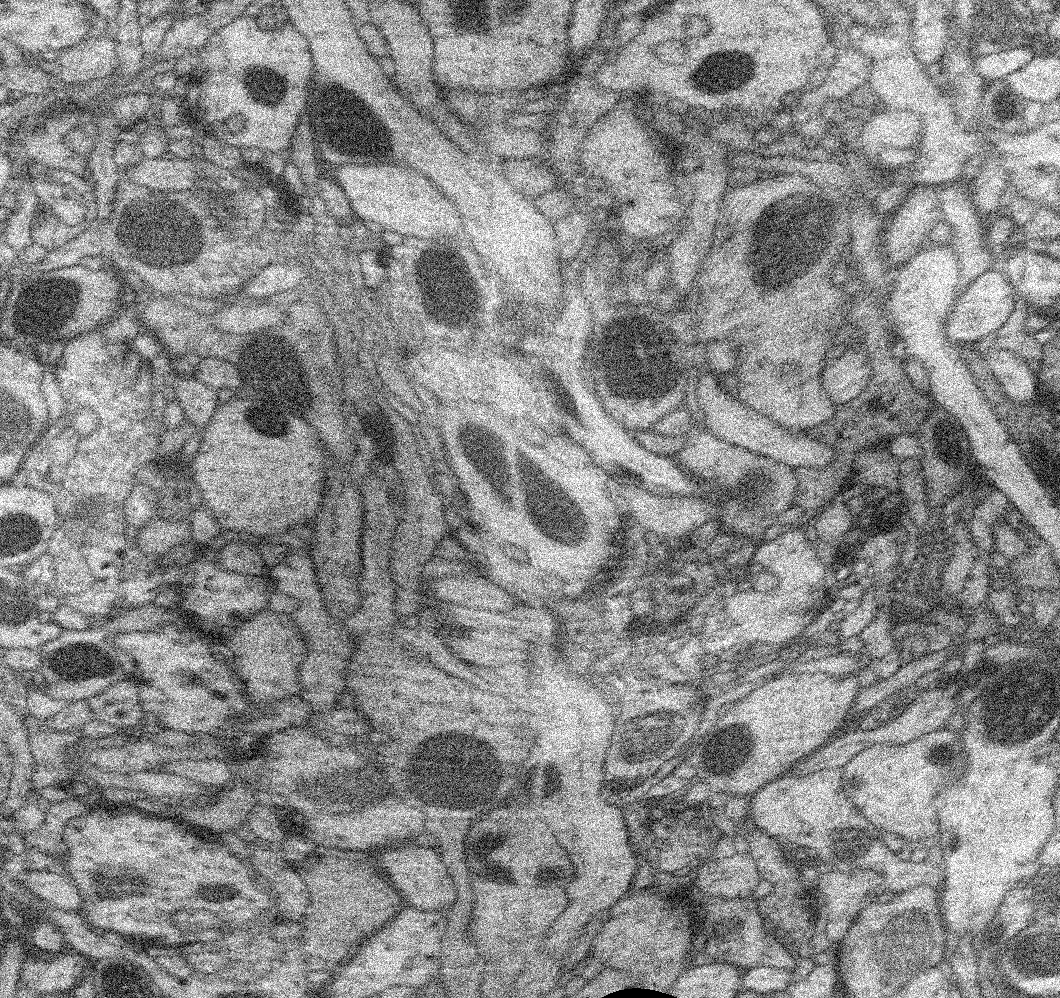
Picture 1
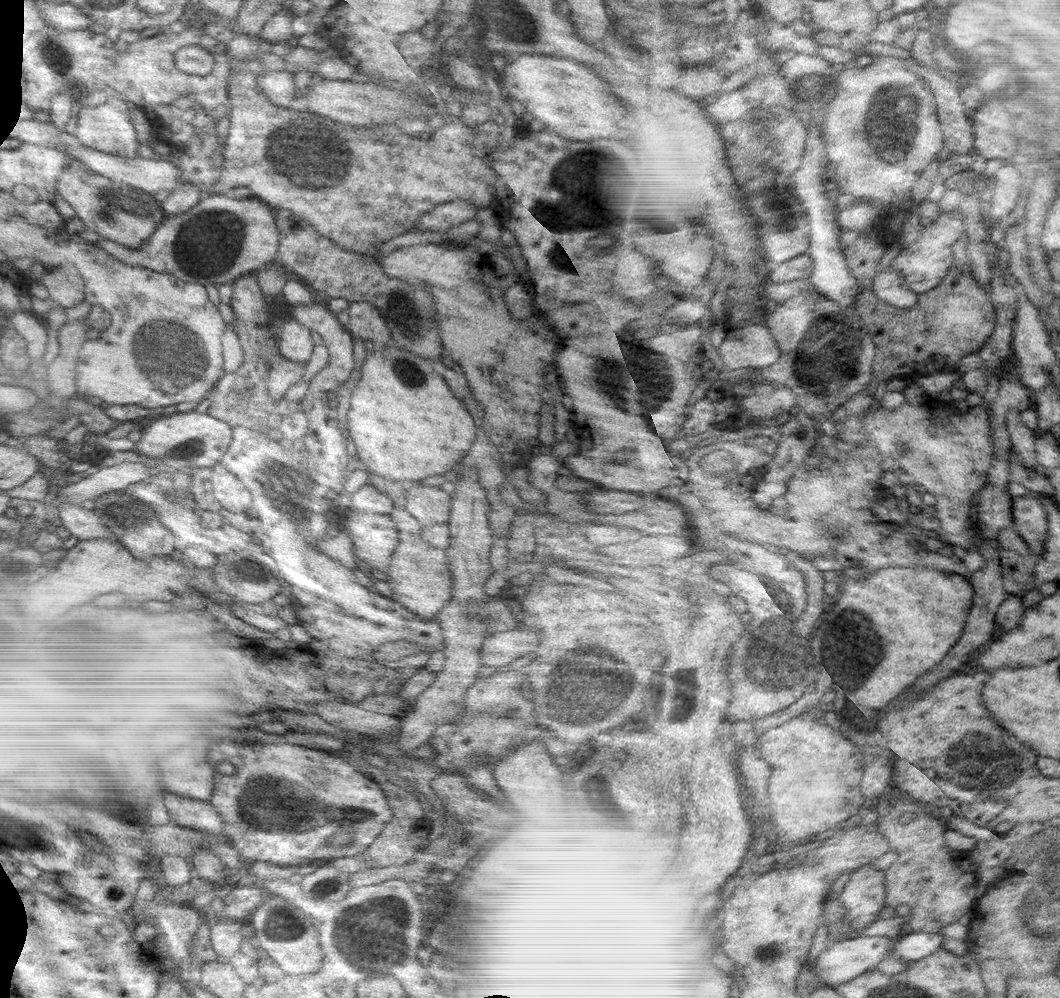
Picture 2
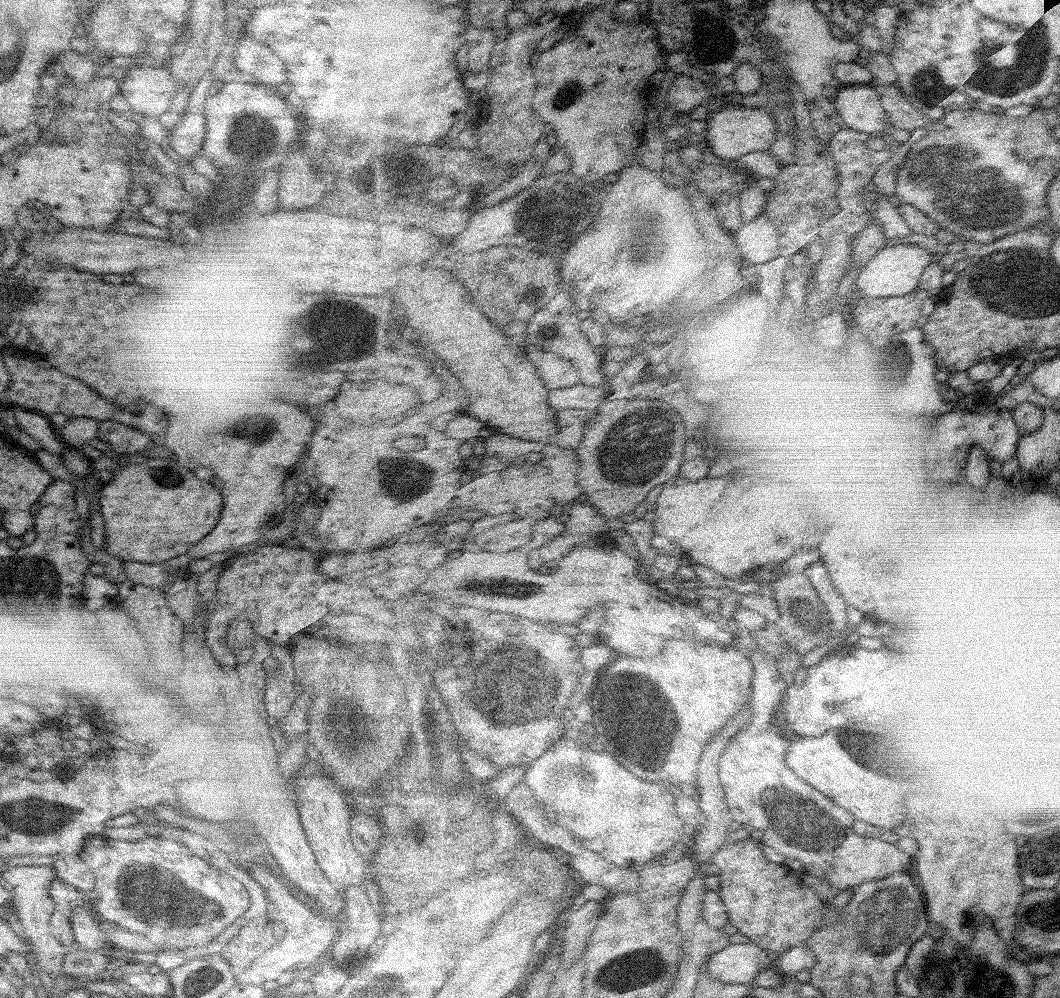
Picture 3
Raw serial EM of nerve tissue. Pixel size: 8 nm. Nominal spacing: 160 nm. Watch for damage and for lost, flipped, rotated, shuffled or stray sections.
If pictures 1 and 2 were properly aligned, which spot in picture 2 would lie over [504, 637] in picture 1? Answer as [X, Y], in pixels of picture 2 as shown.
[618, 536]

